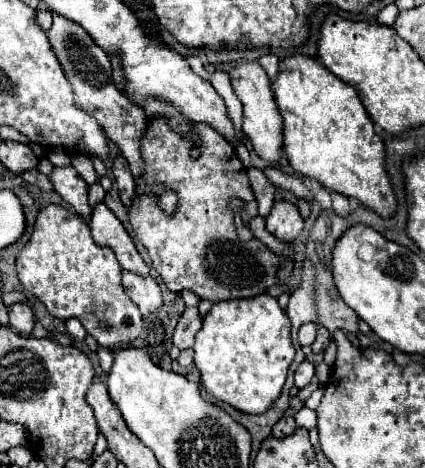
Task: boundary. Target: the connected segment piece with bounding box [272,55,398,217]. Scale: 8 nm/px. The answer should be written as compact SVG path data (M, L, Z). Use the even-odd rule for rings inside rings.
M296 55L280 63L272 91L284 119L284 155L294 171L344 197L354 197L380 217L392 217L398 201L386 171L384 141L354 87L332 75L318 59Z

